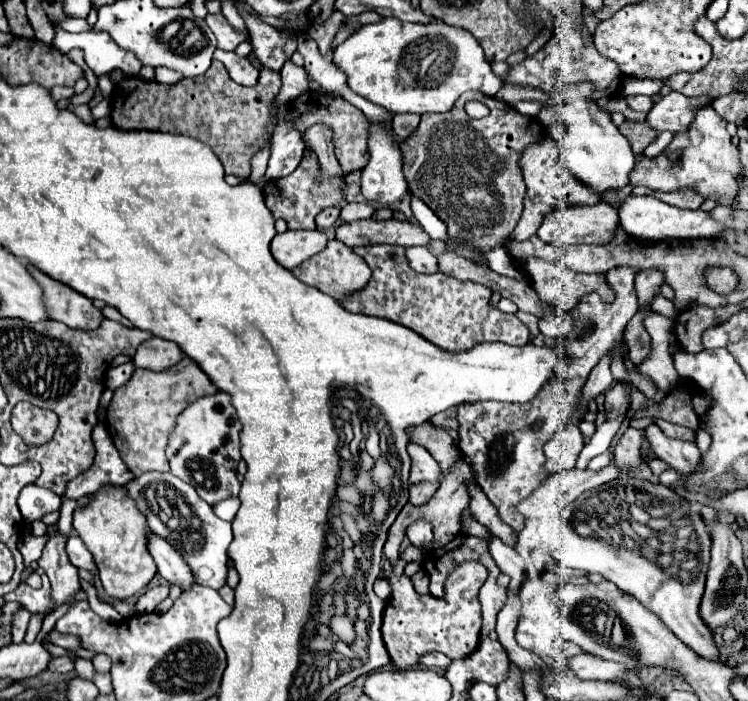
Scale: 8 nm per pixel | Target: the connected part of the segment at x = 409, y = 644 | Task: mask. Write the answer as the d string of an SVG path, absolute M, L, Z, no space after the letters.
M467 560L455 568L445 582L442 598L419 596L413 588L409 576L389 578L393 586L391 602L385 606L383 614L383 640L391 654L391 664L395 668L411 668L427 652L441 652L451 660L467 658L479 646L481 632L481 604L479 588L487 580L487 568L481 562Z

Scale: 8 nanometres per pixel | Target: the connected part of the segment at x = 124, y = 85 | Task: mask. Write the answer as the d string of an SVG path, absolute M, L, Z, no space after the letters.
M213 60L209 68L209 76L201 78L185 78L183 82L169 86L159 82L145 82L137 76L127 76L117 88L113 96L113 126L121 130L157 130L157 132L171 132L171 134L183 134L197 138L211 146L211 150L219 156L223 168L227 174L235 174L239 178L247 178L251 172L251 158L255 152L265 144L267 140L267 122L271 118L271 102L277 96L281 88L281 76L279 72L273 72L269 68L263 68L259 74L259 82L253 88L245 88L237 82L233 82L225 70L225 66L217 60Z

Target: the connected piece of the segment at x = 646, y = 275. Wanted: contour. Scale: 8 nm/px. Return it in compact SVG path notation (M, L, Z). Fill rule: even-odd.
M641 270L637 274L639 278L635 280L635 290L637 290L637 296L639 296L639 306L649 306L655 292L659 290L659 286L665 282L665 276L661 270Z

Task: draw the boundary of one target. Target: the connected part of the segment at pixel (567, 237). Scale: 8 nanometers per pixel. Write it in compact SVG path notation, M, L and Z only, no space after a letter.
M599 202L595 206L573 206L567 210L555 210L549 220L543 220L537 236L549 244L607 244L613 240L619 228L619 214L613 204Z

